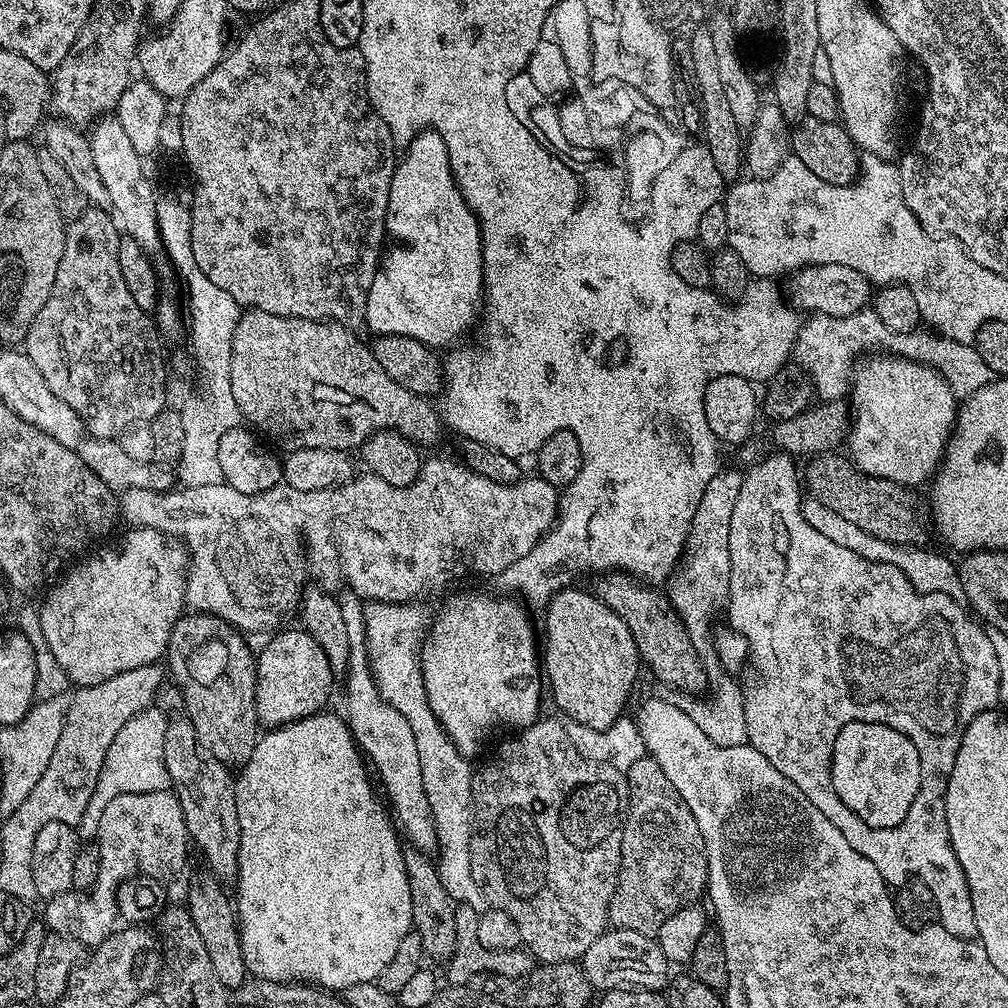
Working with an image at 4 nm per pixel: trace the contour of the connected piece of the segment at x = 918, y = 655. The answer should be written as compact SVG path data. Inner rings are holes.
M787 454L773 455L766 457L761 464L754 465L749 472L743 473L742 490L738 492L738 502L734 502L734 515L730 517L730 586L728 587L726 609L728 608L728 620L732 623L729 624L731 631L736 632L748 643L747 663L750 668L752 664L752 673L749 674L748 681L742 684L748 743L764 755L766 762L770 762L770 766L774 766L774 770L778 770L778 774L786 774L786 778L790 778L790 782L794 782L794 786L798 786L798 790L802 790L802 794L806 794L806 798L810 798L810 802L814 802L814 806L818 806L818 810L822 810L822 814L826 814L826 818L830 818L830 822L834 822L834 826L838 826L838 830L842 830L842 838L846 838L846 842L850 842L850 846L854 846L854 850L858 850L858 854L862 854L862 858L870 858L870 862L874 862L874 866L878 866L878 874L882 874L882 878L889 886L903 886L909 883L910 878L915 878L919 883L930 886L930 894L934 894L934 902L938 902L936 914L940 927L950 930L950 934L963 940L976 940L978 922L974 922L974 902L970 902L970 886L966 886L966 874L950 846L950 830L946 826L946 802L944 799L948 789L948 779L954 770L954 762L958 758L958 746L962 742L962 734L966 734L966 726L970 726L970 722L974 722L974 718L978 714L993 711L1000 700L998 654L994 654L994 646L990 642L987 631L969 615L963 603L951 600L942 593L921 593L908 581L908 577L901 570L896 569L894 565L867 561L866 558L860 557L852 550L838 546L835 542L830 542L829 538L818 533L813 526L808 525L806 518L803 517L802 493L800 494L800 488L802 492L802 476L801 473L800 476L796 473L797 461ZM852 676L862 676L862 678L888 676L890 680L876 680L876 682L880 682L880 684L888 682L886 686L892 686L892 694L898 698L898 702L902 698L910 698L908 702L900 702L900 704L904 704L906 708L912 706L908 710L908 720L912 720L910 716L916 718L912 722L912 730L910 730L912 738L916 740L918 746L928 746L928 748L922 748L922 752L926 754L924 788L921 789L916 804L908 809L906 816L899 823L899 828L890 832L872 832L871 829L860 826L856 822L856 818L836 816L836 802L828 800L826 792L818 792L822 777L812 778L812 774L810 774L810 770L814 768L814 760L812 760L814 756L812 756L810 748L814 748L812 742L816 742L816 732L820 730L818 722L822 718L820 708L822 708L822 700L826 698L826 686L836 686L836 684L846 686L846 682L852 682Z

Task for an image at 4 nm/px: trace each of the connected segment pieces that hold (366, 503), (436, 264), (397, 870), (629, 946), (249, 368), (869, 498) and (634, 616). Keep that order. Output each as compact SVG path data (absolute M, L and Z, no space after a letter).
M425 459L420 465L420 476L412 484L407 484L405 488L390 486L390 482L384 482L382 478L371 474L353 475L347 484L339 484L337 488L323 488L322 490L297 490L286 483L279 483L275 488L261 492L260 495L242 493L239 490L232 489L228 483L221 482L215 486L202 484L193 484L191 486L180 486L177 492L173 490L157 490L154 488L129 488L119 497L118 512L121 517L124 516L129 521L129 525L137 528L153 528L163 532L169 538L175 538L181 541L188 549L188 558L190 567L188 570L188 581L184 587L184 603L193 613L206 612L209 616L222 618L226 623L241 633L264 632L267 628L275 629L280 619L287 612L295 613L302 599L302 576L296 560L296 540L304 536L308 548L308 562L318 578L326 578L330 574L330 568L337 562L340 555L340 564L344 567L345 584L349 591L353 592L359 598L366 602L381 604L407 604L409 602L419 601L419 596L424 596L427 592L432 592L435 588L440 588L443 584L448 584L451 580L460 580L463 576L468 576L473 572L476 576L499 577L518 558L523 556L531 557L532 551L543 541L548 532L556 523L556 517L560 510L561 497L558 495L558 489L550 482L539 478L522 478L516 484L503 484L502 482L490 482L477 472L471 472L464 467L463 463L452 460L428 460Z
M431 130L427 132L419 132L411 142L406 145L408 152L399 157L396 169L394 170L394 178L390 182L390 198L388 199L388 209L386 210L386 218L384 219L384 231L386 233L386 251L383 253L380 267L376 270L376 277L370 286L370 292L366 298L366 310L364 311L363 323L368 324L368 328L372 334L376 336L405 336L406 338L414 338L418 342L427 344L433 350L441 350L447 344L455 345L460 335L467 330L468 327L475 325L478 320L478 313L482 308L482 297L484 294L484 259L482 258L482 238L480 237L480 223L476 220L476 215L470 210L470 206L464 201L464 195L460 192L460 188L456 184L456 179L452 173L450 166L450 158L446 150L446 142L442 142L442 138L437 132Z
M321 710L314 716L304 716L293 724L282 724L278 728L265 731L257 739L254 754L239 769L235 777L236 805L238 806L238 826L240 845L238 846L238 878L234 885L234 903L240 922L240 941L244 965L253 977L262 980L276 980L278 983L311 982L324 990L343 990L358 982L377 980L382 969L394 958L398 942L413 931L412 907L410 906L410 882L406 878L404 848L400 844L397 825L389 809L380 805L372 784L368 781L369 769L365 757L348 728L343 715Z
M612 928L605 930L590 950L582 957L582 967L593 989L611 990L613 988L643 988L660 990L669 983L670 965L666 954L662 954L660 944L652 936L634 930Z
M257 308L241 311L240 320L234 330L234 342L232 343L232 353L230 354L230 386L234 389L234 402L238 402L238 410L241 417L257 433L263 434L268 440L269 438L272 439L278 447L284 448L283 450L288 452L302 450L303 448L329 448L335 452L349 450L348 448L356 450L359 449L360 445L366 443L370 436L385 430L402 434L407 440L411 440L417 446L438 443L440 440L440 428L442 429L439 411L433 405L431 408L428 405L431 403L427 399L413 396L410 390L398 386L398 382L394 382L394 378L390 378L390 374L386 374L386 370L382 370L382 362L378 362L378 358L374 358L371 347L367 343L363 344L352 331L351 327L335 322L290 318L289 316L263 312Z
M821 454L809 463L812 465L808 468L808 476L806 472L807 491L835 513L842 514L847 521L877 538L909 546L923 545L924 531L930 528L930 516L925 509L924 512L920 509L919 502L908 493L911 491L877 476L865 476L843 455L836 455L840 454Z
M613 570L603 573L599 577L600 580L594 587L594 595L606 606L610 606L610 610L614 610L618 614L618 618L622 618L622 622L626 622L626 626L630 628L630 634L634 636L634 642L638 646L638 654L642 661L643 667L648 668L661 680L664 684L669 684L672 688L677 688L680 692L696 692L692 694L700 694L700 691L708 684L708 676L704 673L704 664L700 661L700 656L696 653L698 648L697 641L690 638L690 634L686 630L686 626L682 622L682 618L672 608L672 603L668 601L667 595L660 596L655 587L649 586L643 579L631 576L628 572Z

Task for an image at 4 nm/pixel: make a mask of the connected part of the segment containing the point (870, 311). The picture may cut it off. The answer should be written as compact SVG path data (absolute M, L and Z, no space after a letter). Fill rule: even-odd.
M872 306L854 314L846 314L846 318L809 315L801 323L794 360L808 373L815 391L817 388L820 392L828 392L824 394L844 394L849 391L850 377L858 357L861 354L876 354L881 350L886 350L889 356L901 356L930 366L935 372L942 374L942 378L958 398L972 396L994 378L990 366L982 362L982 354L978 354L972 344L954 342L954 338L946 338L924 326L914 329L913 332L891 332L886 330L882 318L878 318L875 307Z

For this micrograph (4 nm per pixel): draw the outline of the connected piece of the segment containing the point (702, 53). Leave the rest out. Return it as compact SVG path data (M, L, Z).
M700 26L693 30L692 37L686 44L686 50L690 54L690 59L694 61L694 82L700 105L702 143L710 150L710 158L714 162L714 167L718 169L718 174L722 174L725 182L735 182L741 179L744 168L745 137L742 135L738 122L734 122L734 114L728 105L718 71L714 38L710 38L707 27Z

